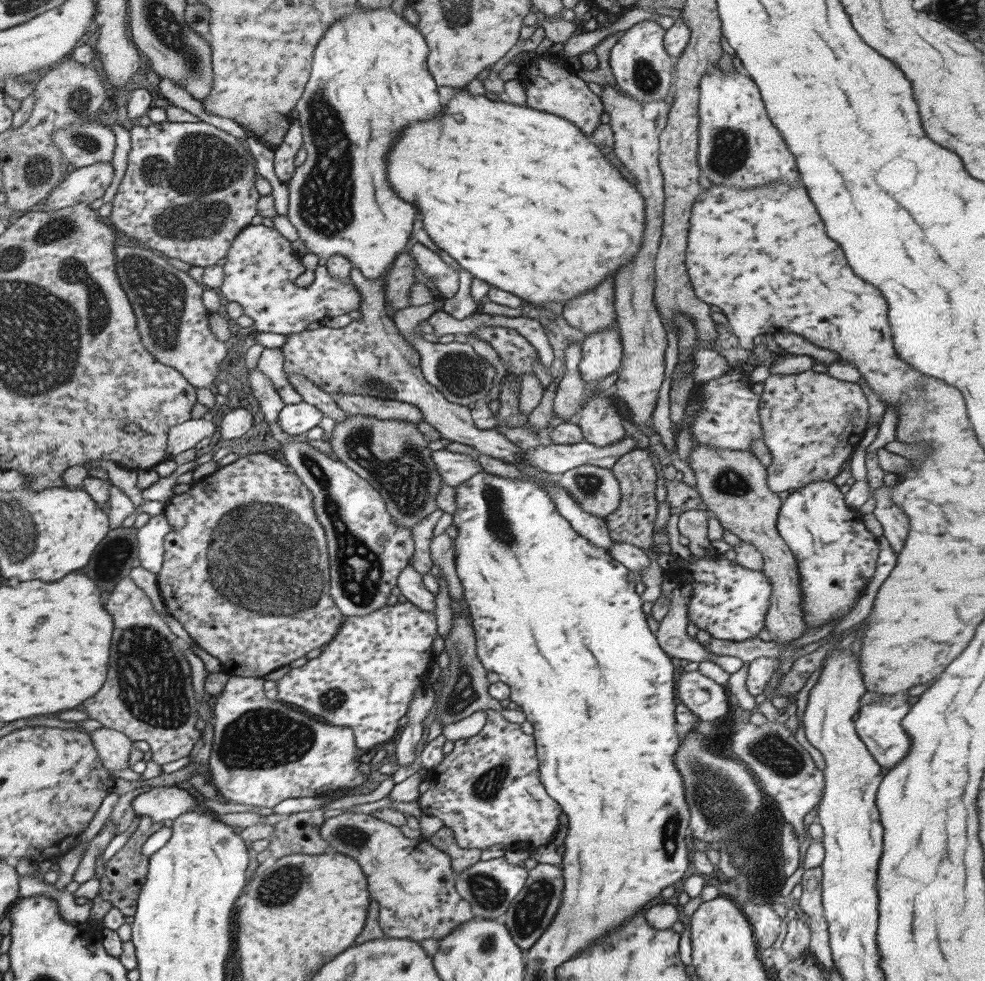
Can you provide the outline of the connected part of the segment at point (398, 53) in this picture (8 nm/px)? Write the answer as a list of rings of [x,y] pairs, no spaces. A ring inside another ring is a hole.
[[[355,2],[352,12],[335,20],[325,34],[321,36],[319,44],[315,46],[313,52],[313,64],[311,64],[311,76],[309,82],[305,84],[305,90],[301,94],[301,98],[295,104],[295,112],[297,112],[297,120],[301,122],[301,138],[302,145],[307,150],[307,160],[300,166],[295,167],[293,176],[289,178],[286,187],[288,190],[287,212],[284,216],[295,227],[298,239],[303,242],[305,249],[317,256],[319,259],[329,258],[331,255],[343,255],[345,259],[349,259],[351,267],[359,269],[359,273],[365,279],[387,278],[387,271],[391,269],[393,259],[399,255],[401,249],[405,246],[409,233],[413,228],[413,219],[416,214],[415,206],[409,202],[403,202],[395,192],[391,192],[391,188],[385,182],[385,146],[389,148],[391,138],[397,136],[397,132],[411,120],[425,121],[425,119],[433,119],[433,114],[441,113],[441,105],[436,92],[436,84],[429,74],[426,58],[428,48],[423,40],[423,35],[417,31],[417,27],[409,24],[399,14],[395,14],[390,7],[375,7],[374,10],[362,10],[361,5]]]

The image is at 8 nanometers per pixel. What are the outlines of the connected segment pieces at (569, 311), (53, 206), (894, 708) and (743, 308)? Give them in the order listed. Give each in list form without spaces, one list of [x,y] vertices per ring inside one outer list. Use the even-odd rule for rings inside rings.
[[[609,275],[593,289],[565,301],[562,316],[566,323],[575,330],[580,330],[585,336],[615,325],[613,280],[614,276]]]
[[[109,163],[76,168],[50,190],[50,194],[43,199],[43,206],[47,206],[47,210],[56,211],[75,203],[91,204],[103,196],[112,176],[113,167]]]
[[[895,693],[894,695],[878,694],[879,699],[875,702],[867,702],[858,708],[857,719],[854,721],[854,729],[865,748],[870,752],[873,760],[883,768],[884,771],[893,768],[903,756],[909,752],[911,739],[901,727],[901,718],[909,712],[911,704],[907,702],[907,693]]]
[[[771,182],[759,188],[737,190],[711,183],[708,188],[701,188],[689,213],[684,265],[695,296],[720,308],[727,319],[727,328],[738,338],[739,347],[752,350],[752,340],[757,334],[798,334],[815,346],[836,352],[839,356],[835,362],[845,361],[855,367],[879,395],[883,406],[891,405],[896,414],[905,394],[911,396],[915,390],[921,391],[917,380],[923,374],[905,365],[893,350],[885,298],[869,282],[853,274],[841,246],[825,234],[823,222],[803,186]]]

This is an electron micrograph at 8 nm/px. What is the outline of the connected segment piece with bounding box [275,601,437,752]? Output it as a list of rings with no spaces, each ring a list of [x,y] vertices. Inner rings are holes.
[[[397,602],[391,606],[385,605],[383,608],[379,608],[379,610],[365,614],[365,616],[344,617],[343,620],[341,620],[341,626],[339,626],[336,631],[336,636],[320,648],[321,652],[317,657],[307,660],[302,666],[289,668],[287,674],[283,674],[279,680],[275,680],[277,690],[276,700],[296,708],[297,710],[301,710],[319,720],[323,720],[325,723],[349,727],[349,729],[353,731],[353,739],[355,739],[357,749],[365,750],[366,752],[374,746],[382,745],[384,743],[388,745],[388,740],[395,734],[395,730],[397,730],[397,727],[399,726],[397,720],[405,715],[407,705],[409,705],[409,699],[413,697],[415,689],[417,689],[417,687],[425,687],[425,685],[428,684],[427,671],[429,671],[429,663],[434,660],[431,645],[433,645],[434,637],[437,636],[436,618],[431,612],[421,612],[421,610],[417,610],[411,602]]]

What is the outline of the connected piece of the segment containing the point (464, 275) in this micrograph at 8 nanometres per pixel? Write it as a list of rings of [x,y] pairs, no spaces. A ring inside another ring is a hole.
[[[439,249],[439,259],[445,262],[447,267],[450,267],[457,273],[458,285],[457,291],[451,298],[443,300],[442,310],[451,315],[455,319],[464,319],[465,317],[474,313],[479,307],[472,300],[470,295],[470,284],[473,276],[467,270],[461,268],[459,264],[451,256],[445,254],[443,250]]]

